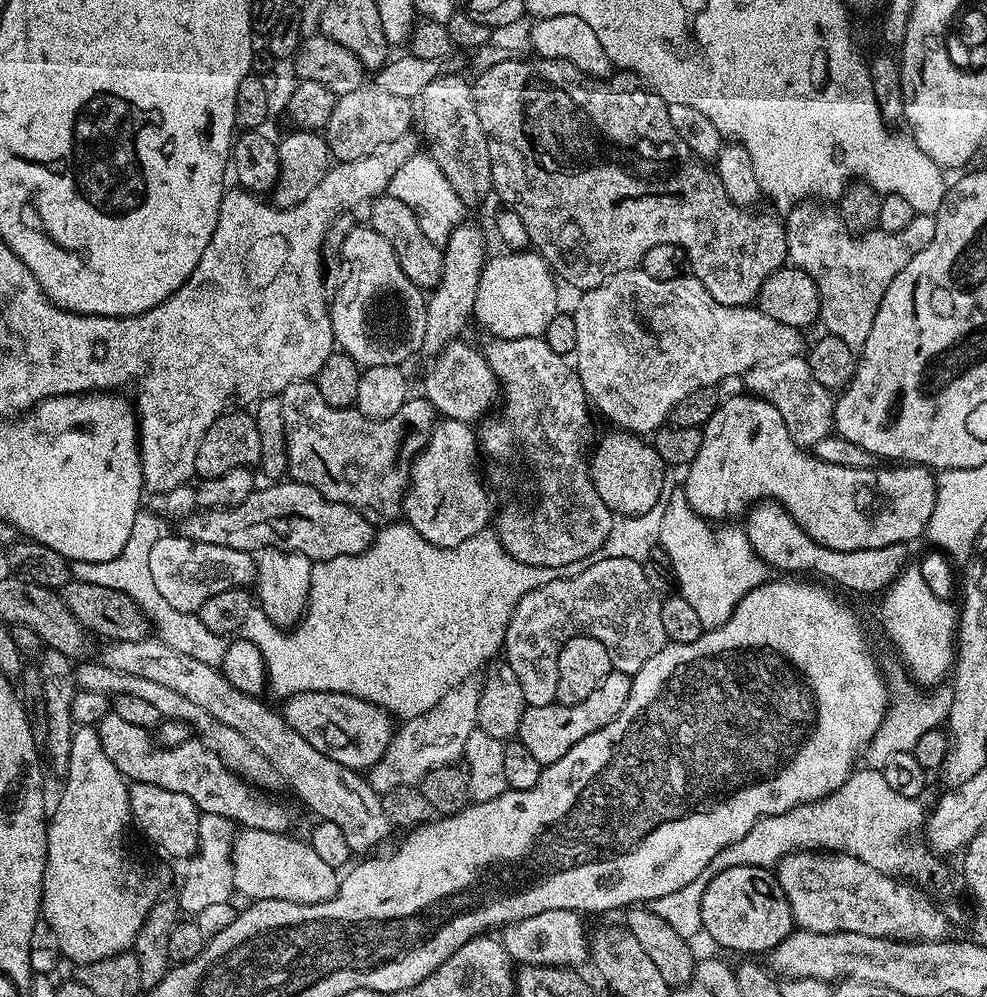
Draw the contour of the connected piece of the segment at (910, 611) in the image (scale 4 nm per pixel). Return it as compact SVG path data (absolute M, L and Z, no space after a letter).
M915 566L904 568L897 579L887 587L882 598L884 598L884 628L896 643L901 658L912 667L912 674L920 683L932 684L928 686L939 685L943 681L940 679L953 671L958 647L958 629L952 624L952 608L944 608L940 600L932 600L928 588L924 588L920 576L916 575Z

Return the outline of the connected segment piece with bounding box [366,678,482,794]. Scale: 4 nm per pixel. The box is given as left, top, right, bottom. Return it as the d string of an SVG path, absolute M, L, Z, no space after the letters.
M479 679L463 680L454 690L450 690L426 714L418 714L413 720L404 720L393 731L392 741L372 768L367 769L366 779L370 787L378 793L385 793L398 786L419 785L430 770L438 766L457 763L463 757L466 738L478 727L478 702L482 684Z

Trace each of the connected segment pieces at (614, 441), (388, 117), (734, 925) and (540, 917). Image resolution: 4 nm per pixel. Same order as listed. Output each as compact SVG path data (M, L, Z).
M612 430L609 436L600 440L600 445L590 456L590 475L594 490L598 490L598 498L606 502L606 506L616 516L638 516L646 514L662 494L666 481L666 465L664 459L656 452L651 443L639 435L623 430Z
M365 86L350 90L350 94L345 96L337 96L334 114L330 114L330 122L322 132L328 141L329 153L340 162L374 154L378 146L386 146L394 142L394 138L402 138L402 134L413 127L412 106L411 99L384 92L377 86Z
M732 866L711 880L701 902L701 926L703 931L716 944L729 948L732 952L771 953L794 930L790 902L776 881L775 871L754 866Z
M546 910L542 914L534 914L534 918L522 918L522 922L514 922L503 929L502 943L508 956L520 966L525 964L541 964L542 966L558 966L571 968L580 966L590 956L590 936L584 933L581 913L570 910Z

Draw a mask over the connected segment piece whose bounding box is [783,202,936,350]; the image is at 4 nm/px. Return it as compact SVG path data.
M800 202L787 213L788 220L783 221L784 233L786 234L786 246L788 247L788 260L791 267L801 268L818 286L820 295L820 318L819 323L824 324L823 331L829 336L842 338L846 346L853 350L864 347L866 338L870 338L870 326L874 326L874 314L878 314L878 306L882 306L882 294L886 294L886 286L894 282L894 278L930 242L934 239L934 226L936 217L932 214L918 214L906 230L897 232L881 232L873 230L863 234L848 231L844 225L844 219L831 207L820 202Z

